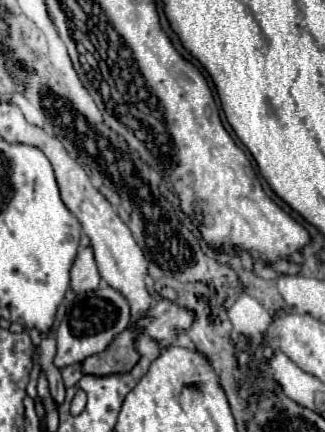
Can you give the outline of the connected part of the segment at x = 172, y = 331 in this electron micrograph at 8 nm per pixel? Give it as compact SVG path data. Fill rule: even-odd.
M172 300L156 302L148 314L138 322L136 330L146 330L163 348L179 345L196 351L195 343L187 331L194 324L194 312L190 308L178 306Z

